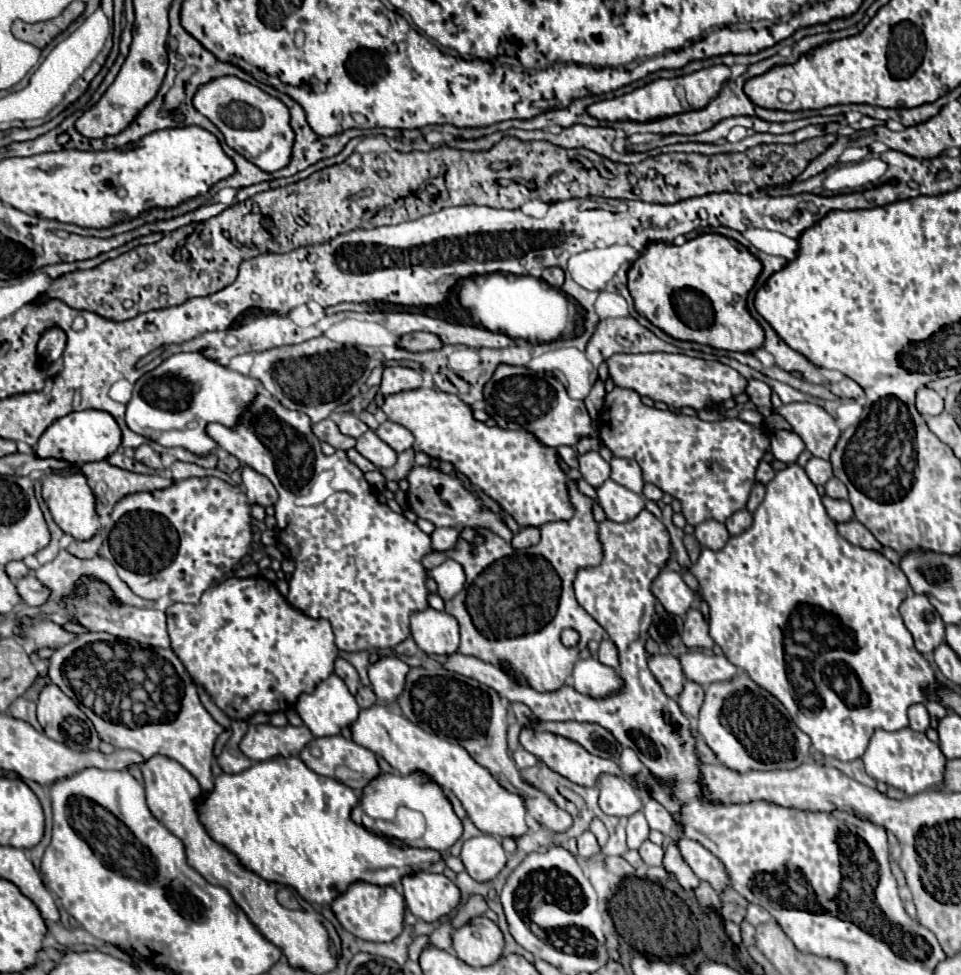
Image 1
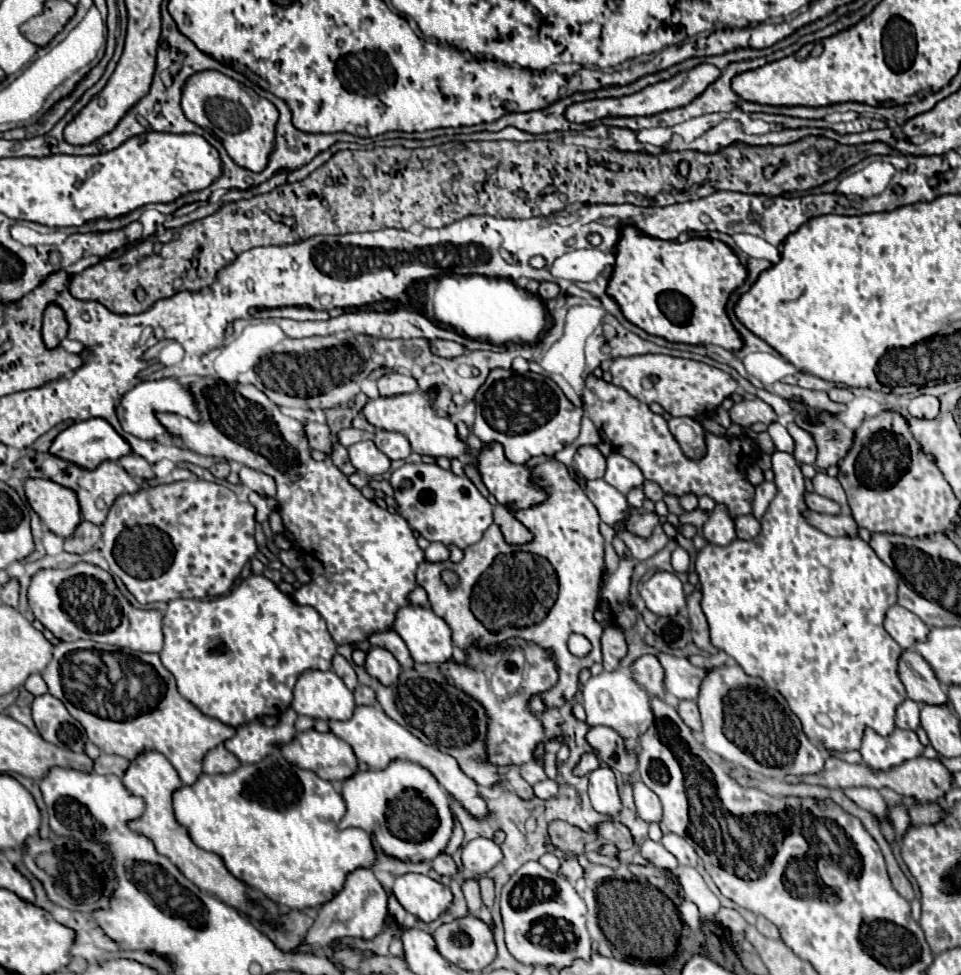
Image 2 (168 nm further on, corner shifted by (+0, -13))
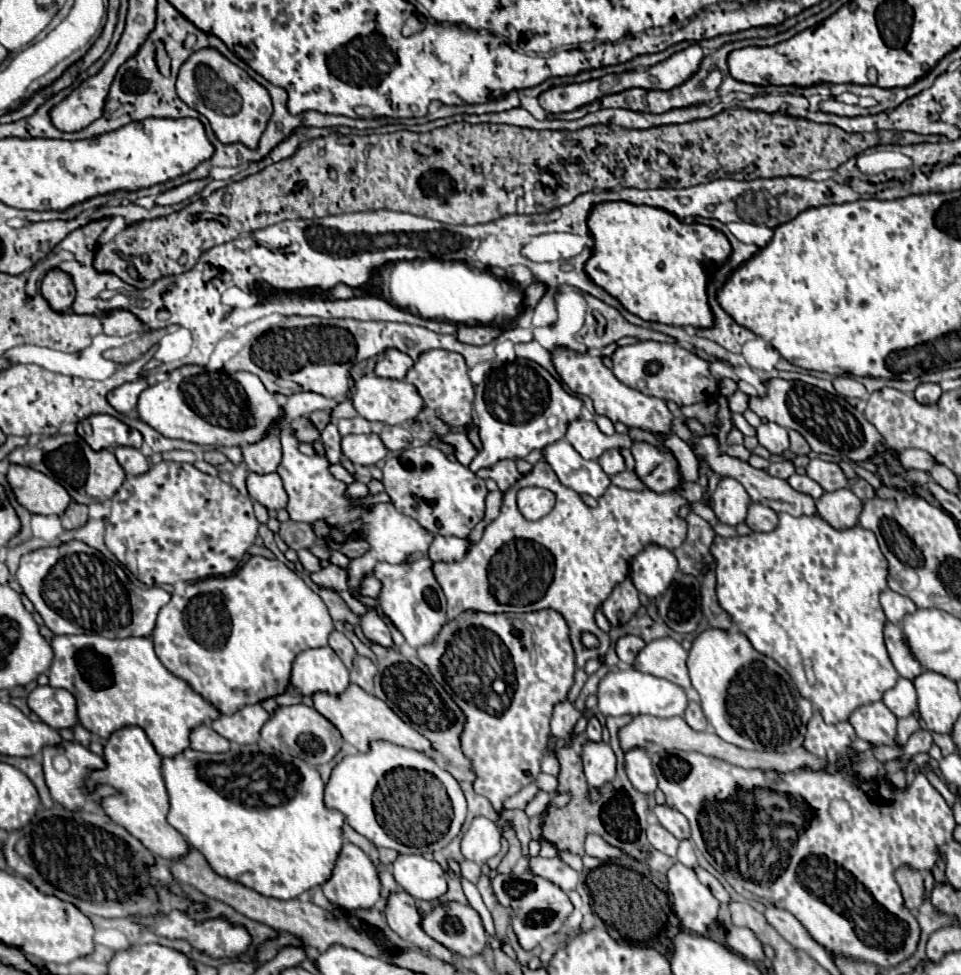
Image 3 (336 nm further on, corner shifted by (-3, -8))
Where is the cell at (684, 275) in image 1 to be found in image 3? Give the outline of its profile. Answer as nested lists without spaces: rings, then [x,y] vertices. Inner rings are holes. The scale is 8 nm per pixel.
[[[627,201],[593,205],[587,227],[595,245],[585,263],[585,273],[627,311],[645,321],[677,327],[713,325],[713,313],[707,303],[705,265],[723,263],[729,257],[729,241],[721,231],[703,223],[687,225],[665,209]]]

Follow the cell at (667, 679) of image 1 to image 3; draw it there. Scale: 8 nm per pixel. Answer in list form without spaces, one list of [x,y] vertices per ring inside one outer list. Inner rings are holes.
[[[623,635],[615,643],[615,651],[617,651],[617,657],[623,663],[633,665],[633,659],[635,659],[637,651],[641,651],[643,645],[645,645],[645,641],[641,637],[637,637],[637,635]]]

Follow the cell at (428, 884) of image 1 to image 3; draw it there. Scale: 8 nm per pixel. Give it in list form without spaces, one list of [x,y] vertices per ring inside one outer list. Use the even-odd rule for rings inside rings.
[[[399,855],[393,861],[393,877],[415,899],[435,901],[447,891],[445,871],[423,855]]]

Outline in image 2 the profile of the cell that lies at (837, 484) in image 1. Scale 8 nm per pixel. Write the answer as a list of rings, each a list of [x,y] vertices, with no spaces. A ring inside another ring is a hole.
[[[820,472],[820,474],[814,476],[812,484],[814,484],[816,494],[820,494],[824,498],[830,498],[830,500],[834,500],[838,504],[846,504],[846,494],[844,494],[844,490],[842,490],[842,486],[838,484],[836,478],[830,478],[828,474]]]

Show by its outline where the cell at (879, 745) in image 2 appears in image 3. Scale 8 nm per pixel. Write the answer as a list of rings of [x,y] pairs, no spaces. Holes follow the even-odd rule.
[[[881,701],[855,709],[849,715],[849,723],[853,725],[859,739],[867,739],[875,747],[893,745],[897,735],[897,717]]]

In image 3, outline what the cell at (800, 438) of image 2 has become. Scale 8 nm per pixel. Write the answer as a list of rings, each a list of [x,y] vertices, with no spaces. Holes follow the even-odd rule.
[[[789,429],[789,451],[797,453],[797,455],[807,455],[811,451],[809,445],[805,443],[805,439],[793,429]]]

